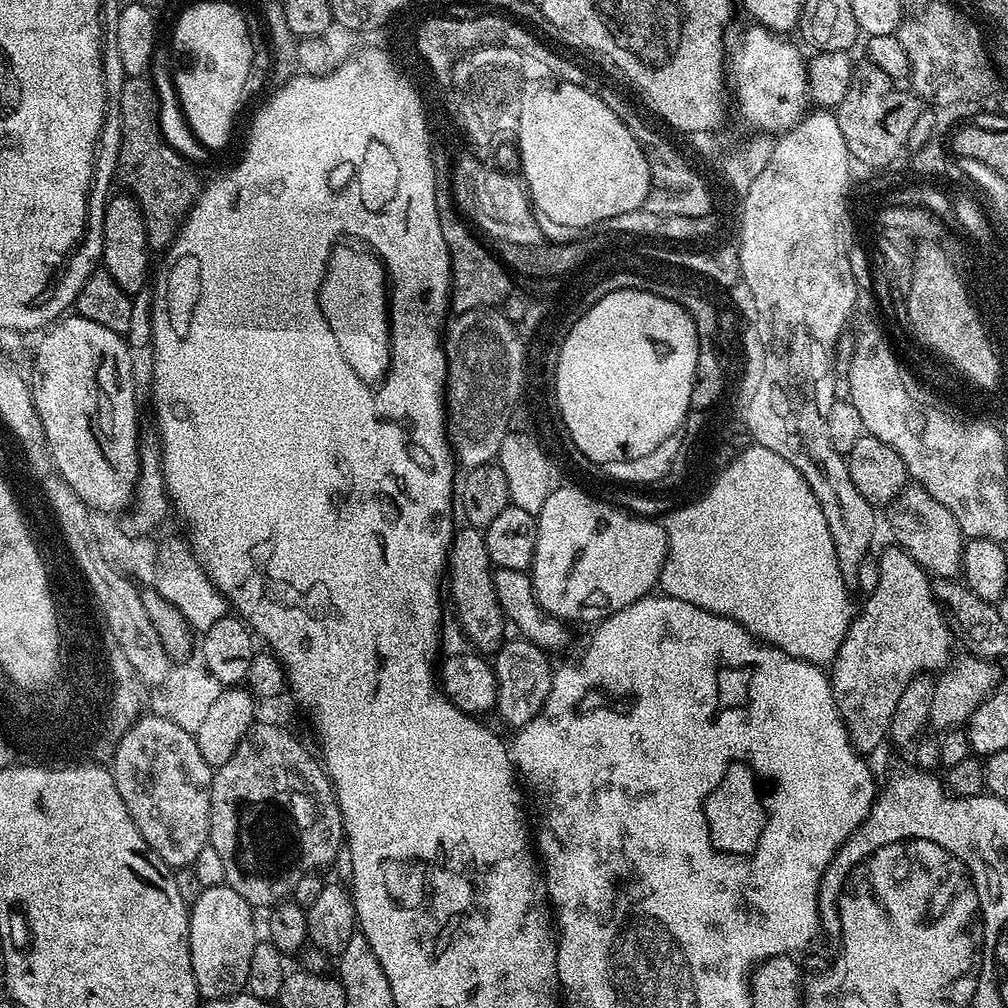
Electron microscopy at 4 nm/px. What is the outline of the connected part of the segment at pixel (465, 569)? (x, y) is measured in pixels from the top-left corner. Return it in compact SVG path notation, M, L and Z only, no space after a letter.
M461 527L453 535L452 547L448 550L447 583L452 583L452 600L456 603L456 616L468 635L473 649L480 654L494 654L504 643L506 633L506 617L500 609L498 594L494 590L492 573L494 565L486 550L486 542L481 529Z

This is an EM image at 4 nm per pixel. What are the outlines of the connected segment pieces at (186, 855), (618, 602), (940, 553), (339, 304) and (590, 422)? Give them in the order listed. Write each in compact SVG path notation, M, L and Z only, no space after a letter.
M144 714L130 726L125 736L118 742L116 756L111 762L110 771L116 783L118 794L122 794L122 802L126 806L126 810L130 814L134 826L138 826L138 830L142 834L144 841L158 854L158 858L162 858L162 862L168 864L169 868L179 870L189 867L194 862L194 858L198 858L199 852L208 845L208 831L210 830L210 790L212 789L212 774L214 771L202 758L200 751L196 749L195 735L182 730L182 726L170 722L165 716Z
M557 487L548 497L548 505L543 505L536 516L536 557L532 559L530 569L536 601L546 612L565 622L599 622L634 601L645 599L657 587L664 559L668 556L668 533L664 531L663 523L624 510L619 512L606 501L595 504L589 496L574 491L561 492Z
M909 486L893 501L889 520L893 541L910 554L925 571L951 579L961 571L963 546L966 542L954 514L919 486Z
M333 247L318 295L342 358L350 362L350 370L360 379L372 384L382 381L391 367L390 288L383 263L371 251L363 251Z
M620 289L617 292L606 294L601 301L590 306L584 314L578 318L578 322L570 329L568 336L561 346L560 357L557 360L556 373L560 376L560 404L562 414L568 416L567 439L572 439L572 444L577 448L576 452L589 460L598 458L606 462L615 456L638 454L641 450L656 448L659 440L664 440L667 432L672 432L672 427L680 421L680 400L688 400L688 379L690 378L690 366L696 360L697 334L695 322L692 321L687 309L668 300L666 297L656 296L652 292L641 292L638 289Z

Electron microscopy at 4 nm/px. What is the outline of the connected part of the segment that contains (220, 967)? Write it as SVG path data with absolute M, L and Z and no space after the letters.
M227 886L203 889L198 902L190 905L188 948L192 951L196 990L205 1001L227 1000L245 991L246 978L250 974L250 954L254 954L258 942L252 915L252 905Z

